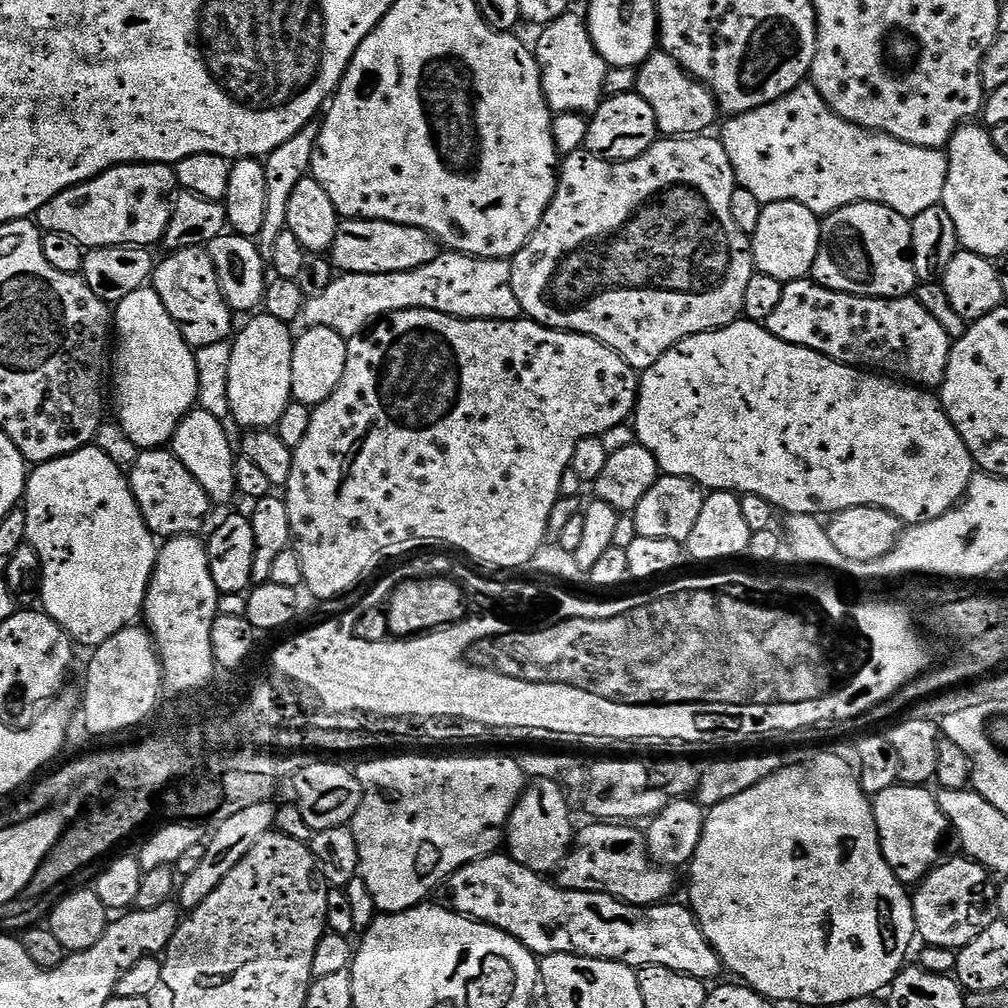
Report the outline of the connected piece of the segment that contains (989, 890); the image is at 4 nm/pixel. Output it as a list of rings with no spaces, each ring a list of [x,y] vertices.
[[[967,858],[959,859],[937,863],[920,881],[912,896],[916,935],[921,941],[924,939],[923,943],[929,948],[962,949],[974,942],[986,926],[997,923],[997,885],[982,865]]]

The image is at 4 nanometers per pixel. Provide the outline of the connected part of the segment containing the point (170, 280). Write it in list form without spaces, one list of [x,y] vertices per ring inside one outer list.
[[[207,247],[187,248],[168,254],[161,264],[159,261],[155,265],[150,286],[158,298],[162,298],[162,306],[170,310],[170,318],[180,325],[182,338],[186,338],[193,350],[223,344],[233,335],[234,313],[222,294],[222,286]]]

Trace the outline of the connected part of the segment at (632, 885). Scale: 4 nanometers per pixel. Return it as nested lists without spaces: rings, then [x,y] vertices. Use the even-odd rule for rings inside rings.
[[[588,822],[584,829],[575,833],[572,847],[567,859],[558,869],[558,883],[566,890],[579,892],[605,892],[627,904],[647,906],[658,904],[669,899],[676,880],[671,871],[661,868],[651,860],[648,853],[648,841],[639,827],[628,822]]]

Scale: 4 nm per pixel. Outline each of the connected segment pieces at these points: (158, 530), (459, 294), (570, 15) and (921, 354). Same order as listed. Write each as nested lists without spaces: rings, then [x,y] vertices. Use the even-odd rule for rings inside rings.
[[[164,448],[141,451],[127,477],[138,510],[153,536],[171,538],[203,533],[204,523],[207,522],[208,515],[214,511],[213,502],[206,490],[198,486],[198,478],[194,478],[194,474],[190,474],[186,466],[182,466],[182,462],[172,451]]]
[[[445,251],[434,262],[426,266],[418,266],[418,270],[406,270],[394,274],[347,274],[337,275],[333,284],[328,284],[317,296],[309,295],[304,301],[303,323],[309,328],[326,326],[345,338],[357,336],[360,331],[373,320],[381,316],[410,310],[411,308],[425,308],[441,312],[447,316],[457,316],[463,320],[519,320],[522,313],[518,297],[514,295],[512,285],[512,266],[507,260],[487,260],[470,256],[463,252]]]
[[[575,10],[563,12],[554,22],[539,29],[540,37],[534,43],[536,61],[540,71],[540,81],[548,107],[553,113],[579,112],[591,114],[605,99],[604,83],[610,67],[598,54],[590,38],[588,21]]]
[[[811,278],[785,283],[782,302],[770,314],[766,327],[782,342],[809,348],[851,368],[887,374],[925,390],[939,389],[944,381],[954,343],[914,298],[877,300],[875,296],[855,296],[823,288]]]

